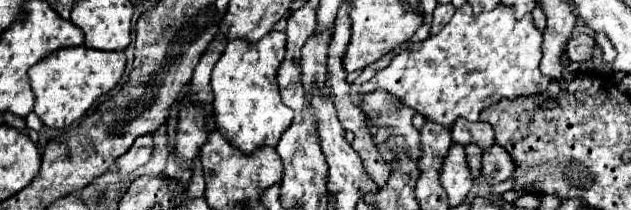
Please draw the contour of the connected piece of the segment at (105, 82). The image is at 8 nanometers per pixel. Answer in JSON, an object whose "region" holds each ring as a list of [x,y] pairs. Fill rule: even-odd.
{"region":[[[70,46],[60,48],[48,56],[44,56],[40,62],[30,66],[30,82],[32,90],[36,94],[36,106],[34,112],[38,118],[50,126],[50,128],[66,128],[82,118],[82,114],[108,90],[112,90],[126,68],[126,56],[124,52],[102,52],[94,48],[82,46]]]}

